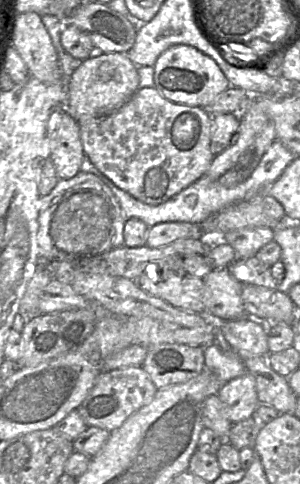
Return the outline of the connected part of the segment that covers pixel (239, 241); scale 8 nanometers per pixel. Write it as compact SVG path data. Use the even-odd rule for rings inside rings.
M248 227L227 232L223 241L236 252L237 260L255 256L266 244L274 240L274 230L266 227Z

